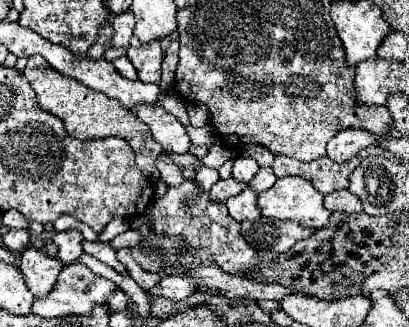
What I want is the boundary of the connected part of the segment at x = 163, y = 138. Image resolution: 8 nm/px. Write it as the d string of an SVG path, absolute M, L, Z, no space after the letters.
M139 103L133 107L139 113L139 119L149 125L153 139L163 147L167 153L187 153L189 149L189 135L185 127L175 119L175 115L167 113L161 103Z

